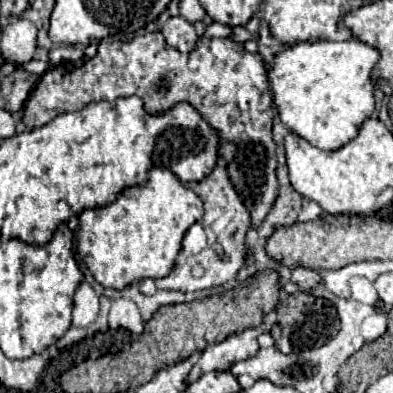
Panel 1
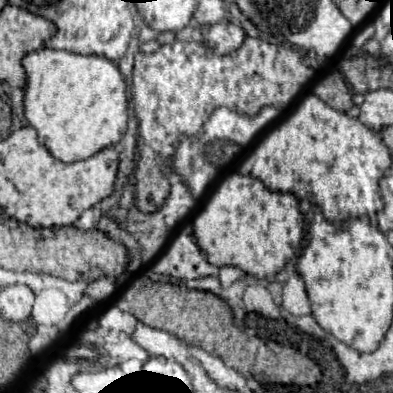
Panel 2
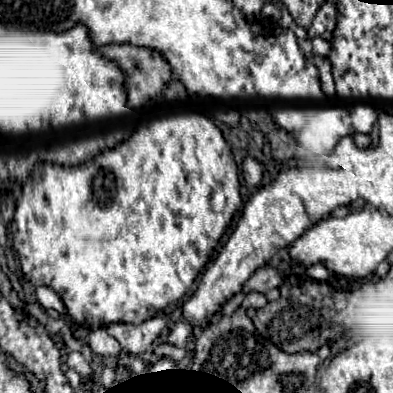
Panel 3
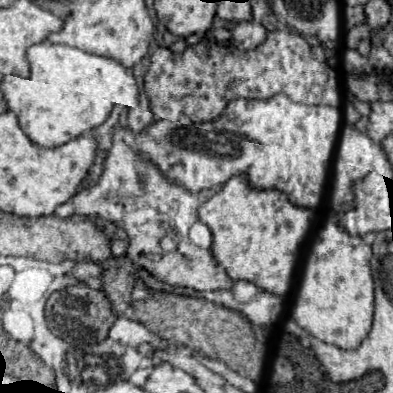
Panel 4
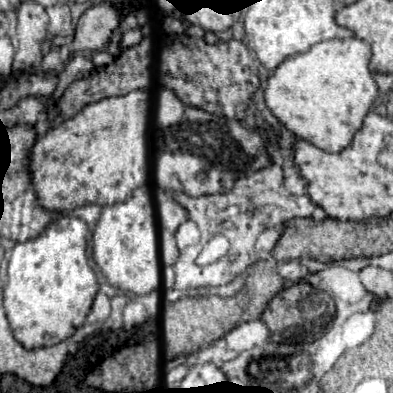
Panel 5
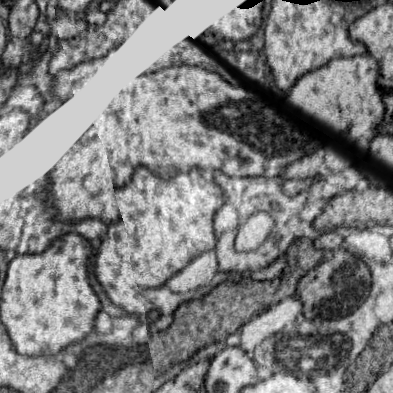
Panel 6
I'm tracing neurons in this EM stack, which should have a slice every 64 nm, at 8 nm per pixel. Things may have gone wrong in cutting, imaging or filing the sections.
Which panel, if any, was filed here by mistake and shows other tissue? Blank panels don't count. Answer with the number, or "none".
3

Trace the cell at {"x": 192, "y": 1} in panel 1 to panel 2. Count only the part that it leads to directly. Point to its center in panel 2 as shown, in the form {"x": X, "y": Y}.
{"x": 210, "y": 10}

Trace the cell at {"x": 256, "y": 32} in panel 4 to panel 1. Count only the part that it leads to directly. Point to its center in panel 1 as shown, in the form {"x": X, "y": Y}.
{"x": 179, "y": 34}

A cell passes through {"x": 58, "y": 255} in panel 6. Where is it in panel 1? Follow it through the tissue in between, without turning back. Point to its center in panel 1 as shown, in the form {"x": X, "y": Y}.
{"x": 30, "y": 299}

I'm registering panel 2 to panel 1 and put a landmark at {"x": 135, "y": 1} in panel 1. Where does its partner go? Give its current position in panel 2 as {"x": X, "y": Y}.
{"x": 267, "y": 11}

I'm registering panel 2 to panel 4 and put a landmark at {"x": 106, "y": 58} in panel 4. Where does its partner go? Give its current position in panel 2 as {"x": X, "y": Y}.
{"x": 93, "y": 60}

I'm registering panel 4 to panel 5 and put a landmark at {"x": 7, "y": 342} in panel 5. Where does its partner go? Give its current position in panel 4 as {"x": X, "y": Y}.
{"x": 373, "y": 336}

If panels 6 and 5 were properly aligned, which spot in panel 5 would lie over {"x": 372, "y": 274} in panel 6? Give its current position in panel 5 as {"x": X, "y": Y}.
{"x": 339, "y": 304}

